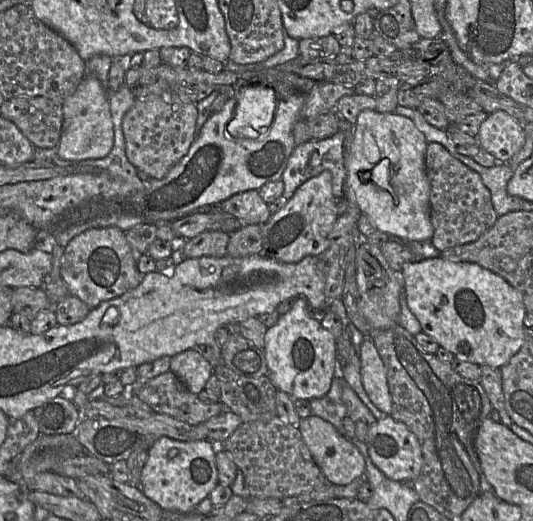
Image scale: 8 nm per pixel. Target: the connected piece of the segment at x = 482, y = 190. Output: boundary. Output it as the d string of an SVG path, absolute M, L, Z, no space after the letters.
M427 144L425 170L430 183L430 219L434 230L431 242L439 252L474 242L495 224L498 216L481 176L454 158L444 146Z

